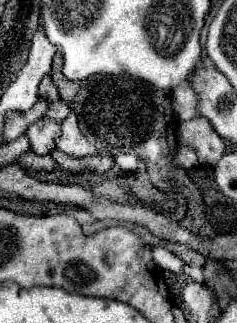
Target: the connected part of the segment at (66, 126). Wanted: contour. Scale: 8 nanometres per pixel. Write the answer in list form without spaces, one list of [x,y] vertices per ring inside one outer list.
[[[70,113],[66,117],[66,121],[62,123],[62,135],[56,139],[56,147],[60,151],[64,151],[70,157],[90,157],[90,155],[98,155],[96,147],[92,147],[86,137],[82,135],[82,131],[78,129],[78,119],[74,113]]]

